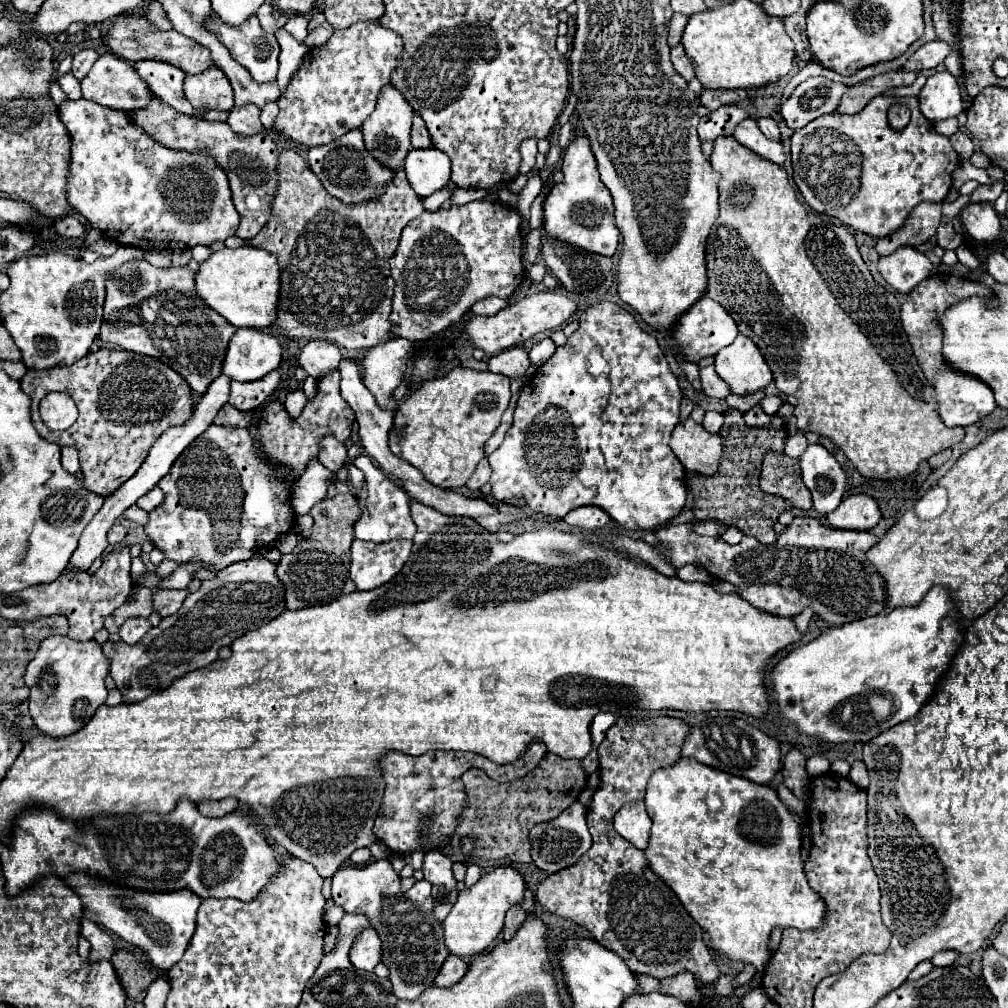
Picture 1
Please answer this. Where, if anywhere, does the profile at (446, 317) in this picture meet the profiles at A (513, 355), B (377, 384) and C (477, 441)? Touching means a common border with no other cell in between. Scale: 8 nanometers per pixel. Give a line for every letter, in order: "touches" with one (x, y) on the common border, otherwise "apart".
A: apart
B: touches (406, 339)
C: apart

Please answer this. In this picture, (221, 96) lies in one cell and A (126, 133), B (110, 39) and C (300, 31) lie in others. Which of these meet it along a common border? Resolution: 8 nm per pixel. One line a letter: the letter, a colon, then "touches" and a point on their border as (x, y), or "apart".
A: apart
B: touches (199, 71)
C: apart

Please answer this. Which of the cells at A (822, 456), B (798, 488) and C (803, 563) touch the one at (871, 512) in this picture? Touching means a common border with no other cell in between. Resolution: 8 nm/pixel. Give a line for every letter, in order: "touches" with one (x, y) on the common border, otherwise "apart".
A: touches (837, 505)
B: apart
C: touches (843, 529)

